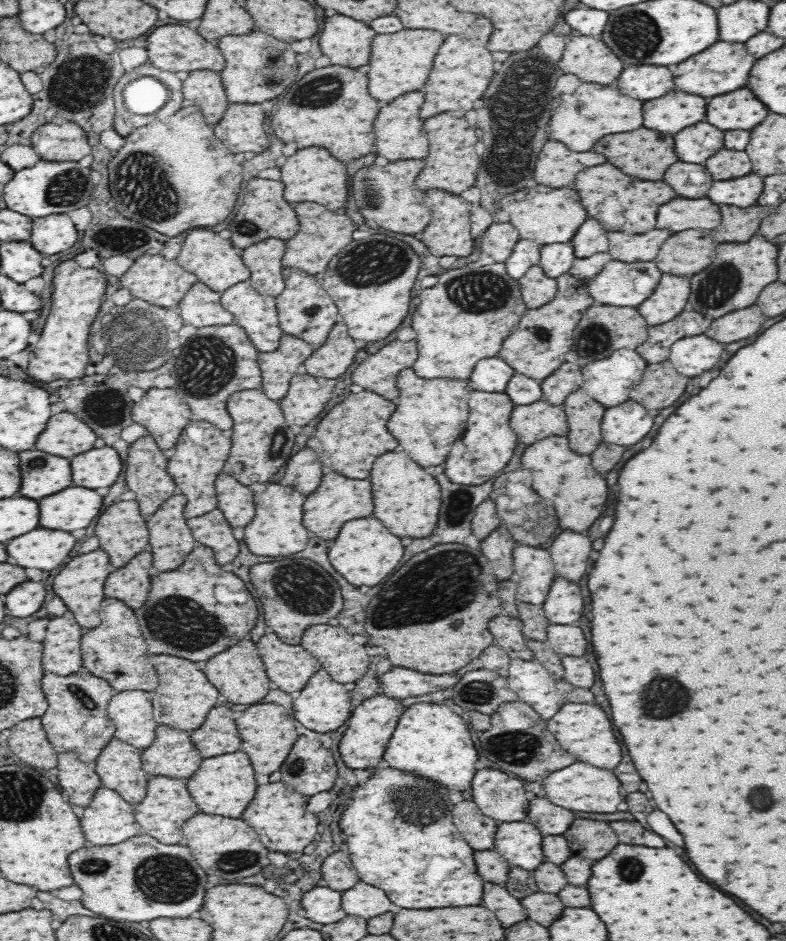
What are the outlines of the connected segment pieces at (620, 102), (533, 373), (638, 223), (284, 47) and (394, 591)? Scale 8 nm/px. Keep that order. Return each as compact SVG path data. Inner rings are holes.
M582 84L574 94L562 94L560 104L552 114L552 138L564 142L574 152L588 152L602 136L630 132L642 126L642 102L620 94L612 86Z
M569 272L556 278L558 290L550 302L536 309L527 309L516 324L516 330L504 340L500 350L500 358L508 362L516 373L528 378L544 380L554 370L558 370L567 361L567 354L572 350L573 330L588 308L596 304L588 292L584 280L574 278Z
M608 162L602 166L592 166L582 170L576 176L574 188L578 190L582 206L588 210L588 216L596 218L606 230L616 230L616 232L624 230L630 234L644 234L656 228L658 208L676 198L676 192L666 182L630 178Z
M264 31L225 36L217 39L216 44L226 58L225 67L219 73L229 103L260 105L264 100L275 99L296 80L299 65L294 62L296 54L292 52L291 45Z
M456 543L434 546L410 558L386 582L380 584L380 590L370 598L367 632L372 644L376 642L378 646L386 648L388 660L392 660L394 666L412 668L424 674L455 673L479 658L488 645L494 644L488 624L501 614L501 602L497 598L499 586L500 580L494 576L490 561L480 549Z

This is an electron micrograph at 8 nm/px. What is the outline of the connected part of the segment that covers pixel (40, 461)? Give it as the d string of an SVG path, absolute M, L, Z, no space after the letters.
M28 450L20 454L20 460L24 478L20 494L26 498L40 500L72 486L70 462L66 458L44 454L40 450Z

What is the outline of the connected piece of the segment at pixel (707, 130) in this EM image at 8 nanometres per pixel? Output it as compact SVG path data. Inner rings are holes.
M698 122L694 126L680 130L680 134L676 134L674 140L676 140L676 156L682 162L694 164L706 162L712 154L724 148L724 132L716 130L716 126L708 122Z

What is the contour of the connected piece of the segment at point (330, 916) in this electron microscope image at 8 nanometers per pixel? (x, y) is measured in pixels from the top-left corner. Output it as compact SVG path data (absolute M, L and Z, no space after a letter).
M318 886L302 895L301 908L306 908L307 916L312 922L330 924L342 920L347 913L342 910L342 893Z

